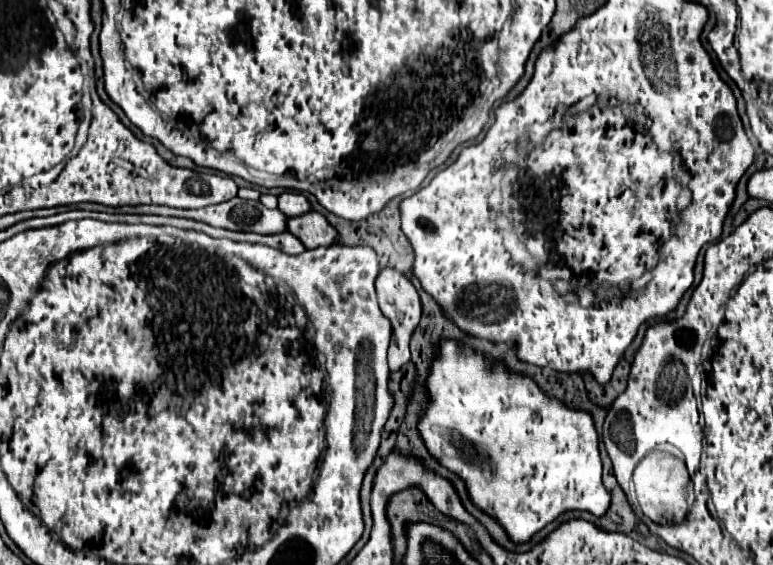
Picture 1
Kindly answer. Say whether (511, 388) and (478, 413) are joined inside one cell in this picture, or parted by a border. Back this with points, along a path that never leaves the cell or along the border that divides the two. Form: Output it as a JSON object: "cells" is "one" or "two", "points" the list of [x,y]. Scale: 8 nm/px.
{"cells":"one","points":[[500,392]]}

